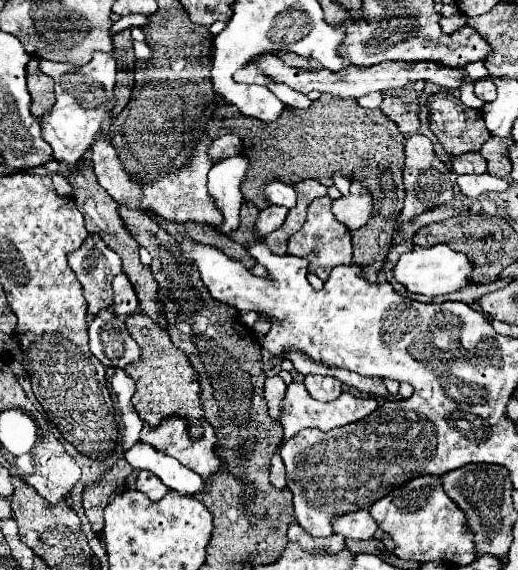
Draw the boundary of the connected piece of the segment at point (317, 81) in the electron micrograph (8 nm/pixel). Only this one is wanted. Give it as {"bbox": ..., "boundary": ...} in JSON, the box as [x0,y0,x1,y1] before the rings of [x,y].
{"bbox":[255,54,465,98],"boundary":[[[263,54],[259,58],[255,58],[255,62],[259,64],[259,70],[263,72],[263,76],[271,78],[273,82],[279,84],[287,84],[289,88],[301,92],[301,94],[309,94],[313,90],[317,92],[329,92],[333,96],[341,96],[341,98],[359,98],[365,96],[369,92],[385,92],[385,90],[395,90],[395,88],[403,88],[407,82],[415,82],[415,80],[425,80],[425,82],[433,82],[437,86],[443,86],[447,90],[455,90],[463,84],[465,74],[461,68],[447,68],[443,64],[435,64],[431,60],[423,60],[423,62],[383,62],[371,68],[355,68],[355,66],[343,66],[339,72],[329,72],[329,70],[299,70],[299,68],[291,68],[285,66],[275,54]]]}

